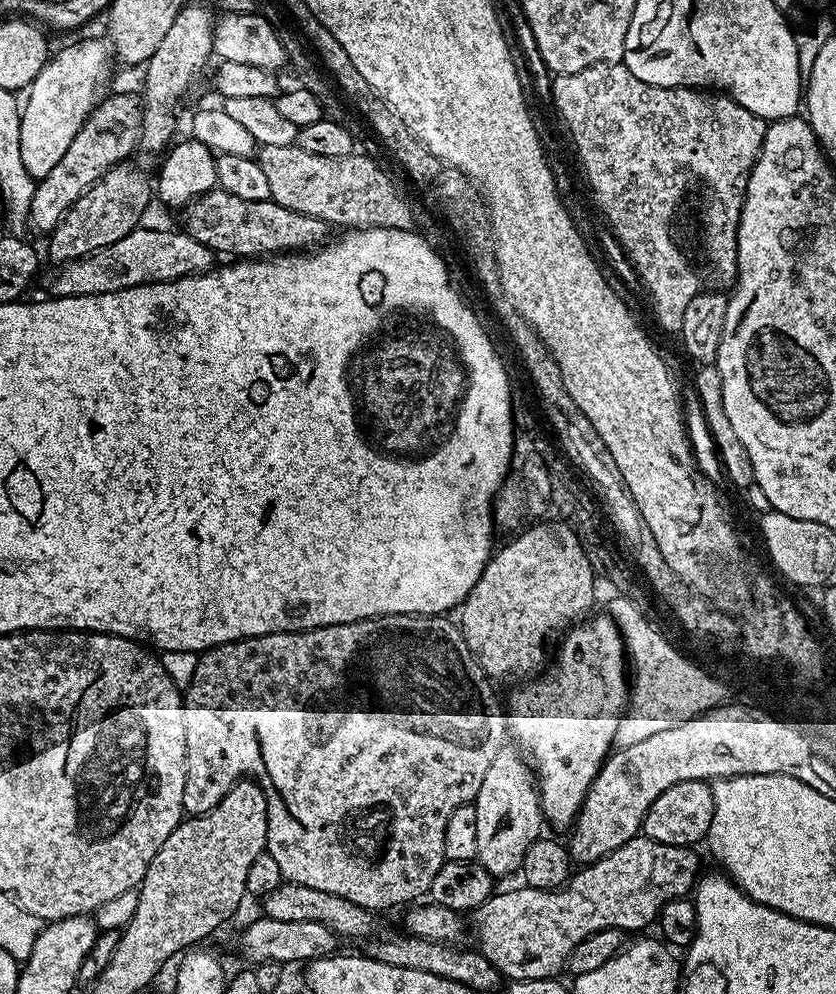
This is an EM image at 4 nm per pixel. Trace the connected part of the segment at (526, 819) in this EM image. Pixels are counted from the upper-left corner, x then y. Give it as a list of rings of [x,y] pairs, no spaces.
[[[501,751],[494,762],[490,762],[490,770],[486,770],[486,778],[482,778],[482,790],[478,790],[474,801],[474,826],[478,830],[476,860],[494,878],[519,873],[526,850],[541,839],[540,827],[546,824],[540,793],[534,787],[533,769],[508,751]]]

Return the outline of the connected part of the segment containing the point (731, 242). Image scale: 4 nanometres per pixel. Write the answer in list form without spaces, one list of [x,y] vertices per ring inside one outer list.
[[[623,62],[618,64],[591,64],[578,74],[556,76],[552,84],[552,100],[572,135],[572,144],[584,163],[584,172],[588,175],[588,184],[604,211],[610,227],[616,231],[622,247],[628,251],[638,275],[644,279],[648,292],[652,295],[652,304],[656,307],[656,320],[664,328],[679,329],[686,314],[686,306],[705,290],[724,290],[737,279],[736,271],[736,235],[740,225],[740,211],[744,205],[744,194],[748,190],[748,176],[760,157],[760,147],[764,141],[766,122],[763,118],[746,110],[727,94],[713,94],[708,90],[694,88],[663,88],[650,86],[642,78],[634,78]]]

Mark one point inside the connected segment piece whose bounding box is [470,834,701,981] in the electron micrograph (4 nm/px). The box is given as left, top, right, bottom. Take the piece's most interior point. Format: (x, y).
(527, 933)

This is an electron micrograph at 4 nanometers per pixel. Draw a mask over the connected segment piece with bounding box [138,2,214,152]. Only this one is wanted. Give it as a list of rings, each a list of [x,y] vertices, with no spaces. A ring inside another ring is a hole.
[[[185,3],[174,18],[166,38],[158,45],[152,57],[146,63],[144,72],[144,96],[142,95],[142,111],[140,113],[139,147],[149,148],[156,152],[167,149],[173,143],[172,135],[176,132],[176,107],[180,104],[180,96],[188,92],[192,79],[199,74],[212,51],[212,25],[214,15],[208,8],[200,4]]]

